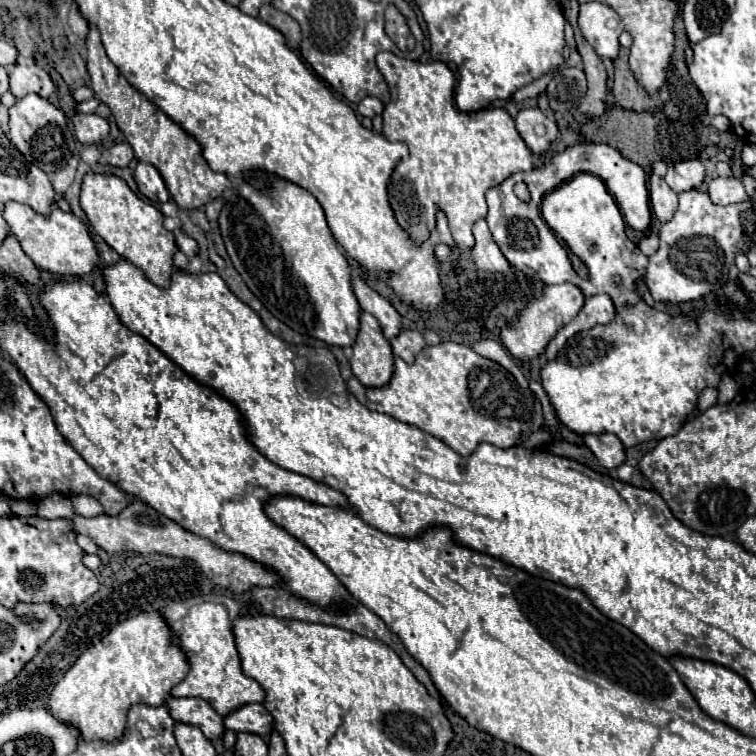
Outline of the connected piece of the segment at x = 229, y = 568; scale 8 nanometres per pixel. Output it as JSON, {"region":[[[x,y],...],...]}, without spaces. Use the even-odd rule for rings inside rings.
{"region":[[[53,491],[47,497],[37,499],[37,515],[43,519],[69,519],[75,533],[81,533],[85,537],[89,537],[95,545],[99,545],[105,551],[139,551],[139,553],[163,553],[163,555],[171,555],[171,557],[181,557],[181,559],[193,559],[203,573],[217,585],[231,589],[235,595],[241,595],[243,591],[247,591],[253,585],[263,585],[263,587],[273,587],[279,583],[277,575],[267,571],[265,567],[261,567],[259,563],[239,555],[239,553],[227,553],[217,549],[209,539],[197,537],[189,531],[185,531],[183,527],[179,527],[175,521],[163,517],[161,513],[157,513],[155,509],[151,509],[149,505],[141,503],[141,501],[133,501],[129,507],[125,507],[119,515],[111,517],[111,515],[95,515],[95,517],[83,517],[73,509],[73,503],[69,497]]]}

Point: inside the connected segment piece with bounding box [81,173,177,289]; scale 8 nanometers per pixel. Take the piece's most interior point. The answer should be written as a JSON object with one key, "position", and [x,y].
{"position":[134,228]}

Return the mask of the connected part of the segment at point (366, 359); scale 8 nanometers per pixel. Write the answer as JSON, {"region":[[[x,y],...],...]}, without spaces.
{"region":[[[369,313],[361,315],[361,329],[349,365],[353,375],[371,389],[385,387],[393,377],[395,355],[391,343],[385,339],[379,321]]]}

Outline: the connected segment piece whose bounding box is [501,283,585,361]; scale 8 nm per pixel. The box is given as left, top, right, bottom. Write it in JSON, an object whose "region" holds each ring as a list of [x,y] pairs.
{"region":[[[563,283],[563,285],[549,285],[543,289],[541,297],[535,299],[533,303],[529,303],[517,317],[517,325],[507,325],[501,331],[501,343],[507,347],[507,351],[523,361],[531,361],[535,357],[539,357],[547,343],[555,337],[555,333],[565,327],[569,321],[575,319],[575,315],[581,311],[585,303],[585,295],[583,291],[573,285],[573,283]]]}

